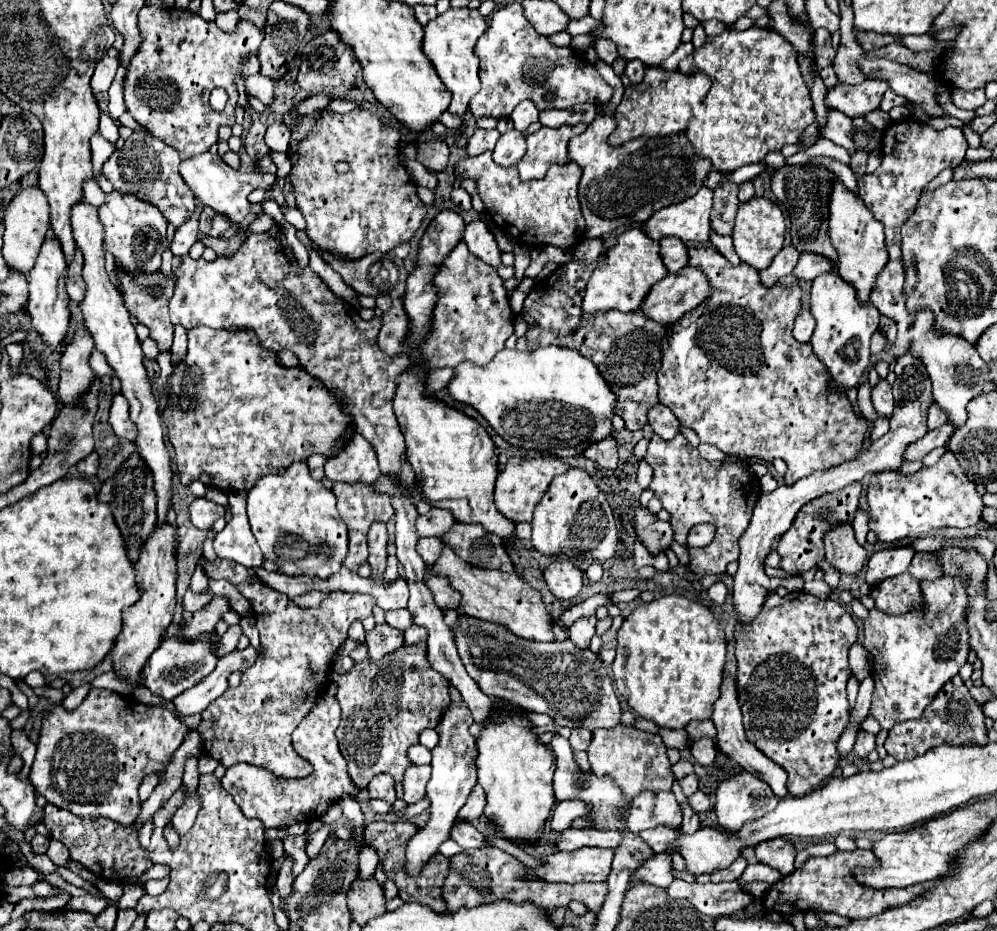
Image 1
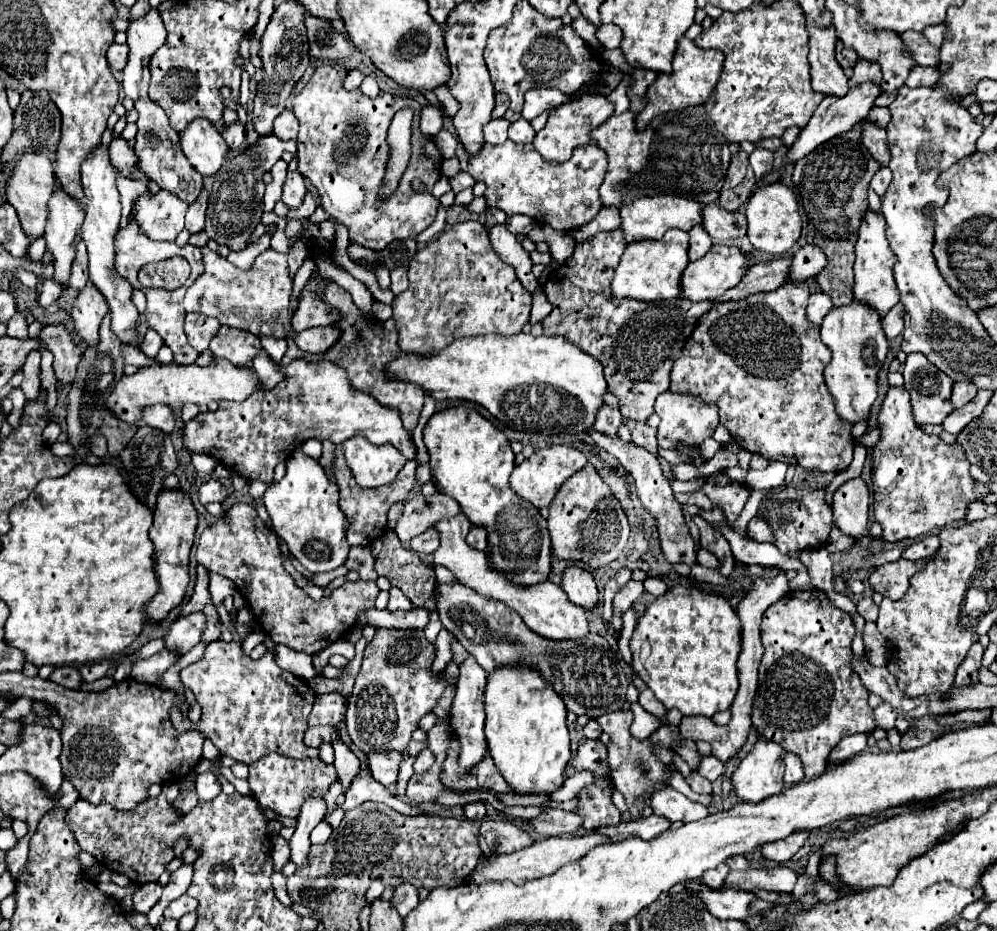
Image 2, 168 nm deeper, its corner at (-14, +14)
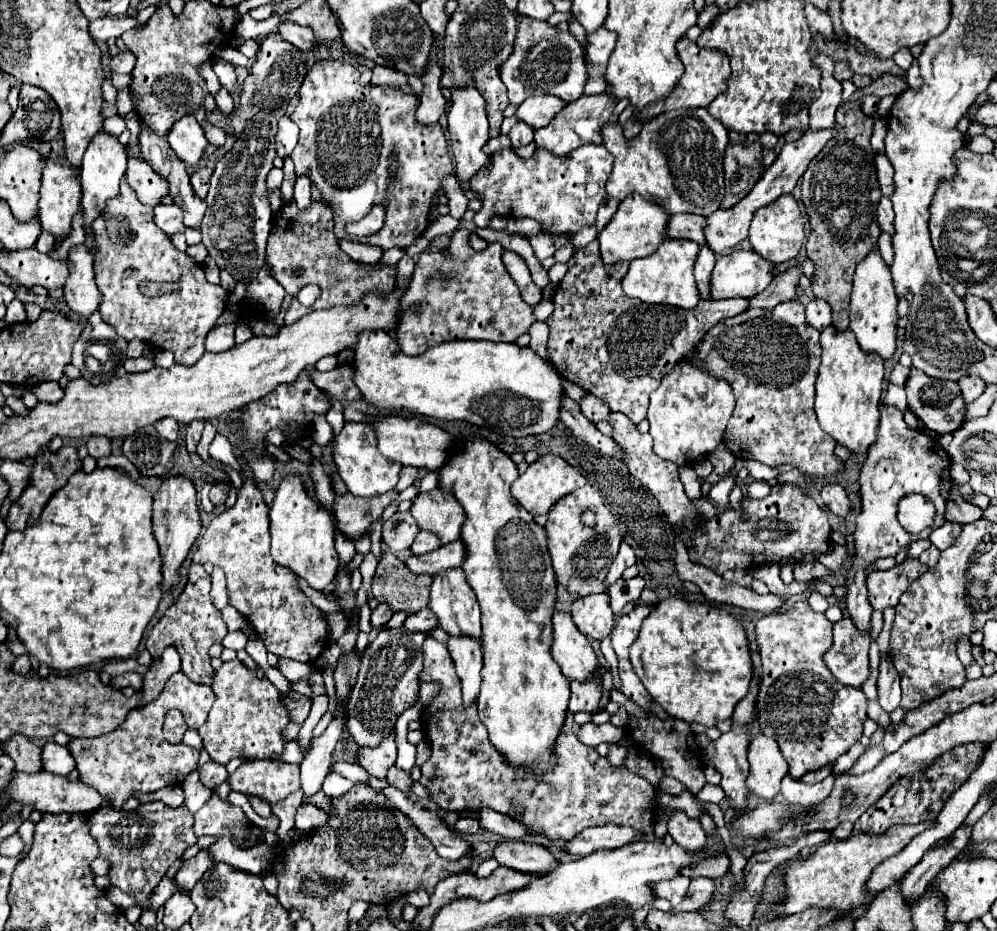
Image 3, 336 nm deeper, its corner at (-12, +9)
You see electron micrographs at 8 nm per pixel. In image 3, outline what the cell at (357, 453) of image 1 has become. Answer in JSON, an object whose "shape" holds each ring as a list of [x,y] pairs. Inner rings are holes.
{"shape":[[[346,423],[342,433],[336,437],[334,461],[338,465],[340,477],[346,483],[348,491],[356,497],[374,497],[382,495],[396,487],[398,473],[402,469],[400,463],[386,459],[376,447],[376,435],[368,423]]]}

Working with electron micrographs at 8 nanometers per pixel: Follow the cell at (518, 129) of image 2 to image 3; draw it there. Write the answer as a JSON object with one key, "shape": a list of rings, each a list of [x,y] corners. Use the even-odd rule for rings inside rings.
{"shape":[[[518,121],[512,129],[510,129],[510,141],[512,141],[512,147],[522,147],[522,145],[528,145],[532,139],[534,139],[534,129],[522,121]]]}

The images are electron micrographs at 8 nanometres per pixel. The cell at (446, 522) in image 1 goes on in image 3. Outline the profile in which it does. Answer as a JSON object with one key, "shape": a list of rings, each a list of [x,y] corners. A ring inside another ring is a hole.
{"shape":[[[410,511],[394,513],[392,519],[388,519],[382,527],[382,541],[394,553],[406,551],[412,545],[416,535],[418,535],[418,527],[416,527],[416,521],[412,519]]]}

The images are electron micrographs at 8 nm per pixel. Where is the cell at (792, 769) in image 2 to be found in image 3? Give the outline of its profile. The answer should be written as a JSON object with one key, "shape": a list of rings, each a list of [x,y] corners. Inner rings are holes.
{"shape":[[[786,775],[786,777],[782,779],[782,795],[786,797],[788,803],[812,805],[812,803],[824,801],[824,799],[830,795],[832,785],[834,785],[834,775],[830,775],[830,777],[826,777],[824,781],[814,783],[814,785],[802,783],[802,781],[792,779],[790,775]]]}

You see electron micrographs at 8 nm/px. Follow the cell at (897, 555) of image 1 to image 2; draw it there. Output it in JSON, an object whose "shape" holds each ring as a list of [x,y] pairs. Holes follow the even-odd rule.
{"shape":[[[930,536],[930,538],[924,538],[922,542],[914,542],[912,546],[908,546],[902,556],[904,556],[906,560],[922,560],[922,558],[934,556],[938,548],[940,548],[938,536]]]}

